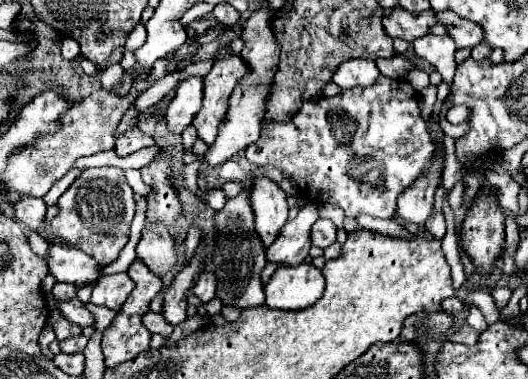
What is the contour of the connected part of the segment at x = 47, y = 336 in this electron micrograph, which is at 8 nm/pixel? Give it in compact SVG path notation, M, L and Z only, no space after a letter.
M46 326L39 336L39 344L41 346L41 352L45 358L53 358L55 354L49 350L49 344L56 339L55 333L50 326Z

